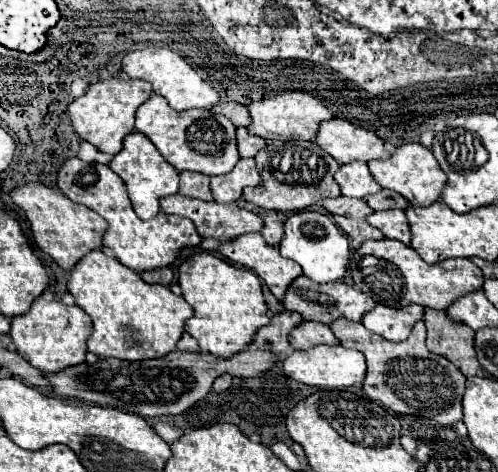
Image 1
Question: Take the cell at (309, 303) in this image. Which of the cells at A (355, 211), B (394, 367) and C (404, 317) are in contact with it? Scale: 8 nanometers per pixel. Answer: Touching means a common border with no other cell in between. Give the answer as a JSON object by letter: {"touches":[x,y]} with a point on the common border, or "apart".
{"A":"apart","B":{"touches":[345,318]},"C":{"touches":[366,312]}}

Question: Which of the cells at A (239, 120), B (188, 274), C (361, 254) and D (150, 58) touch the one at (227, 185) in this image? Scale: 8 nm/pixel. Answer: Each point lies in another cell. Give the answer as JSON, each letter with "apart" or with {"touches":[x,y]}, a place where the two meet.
{"A":"apart","B":"apart","C":"apart","D":"apart"}

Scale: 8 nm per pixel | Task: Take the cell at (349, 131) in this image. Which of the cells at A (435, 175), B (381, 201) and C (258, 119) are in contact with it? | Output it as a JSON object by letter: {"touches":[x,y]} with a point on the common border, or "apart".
{"A":{"touches":[379,159]},"B":"apart","C":{"touches":[319,123]}}

